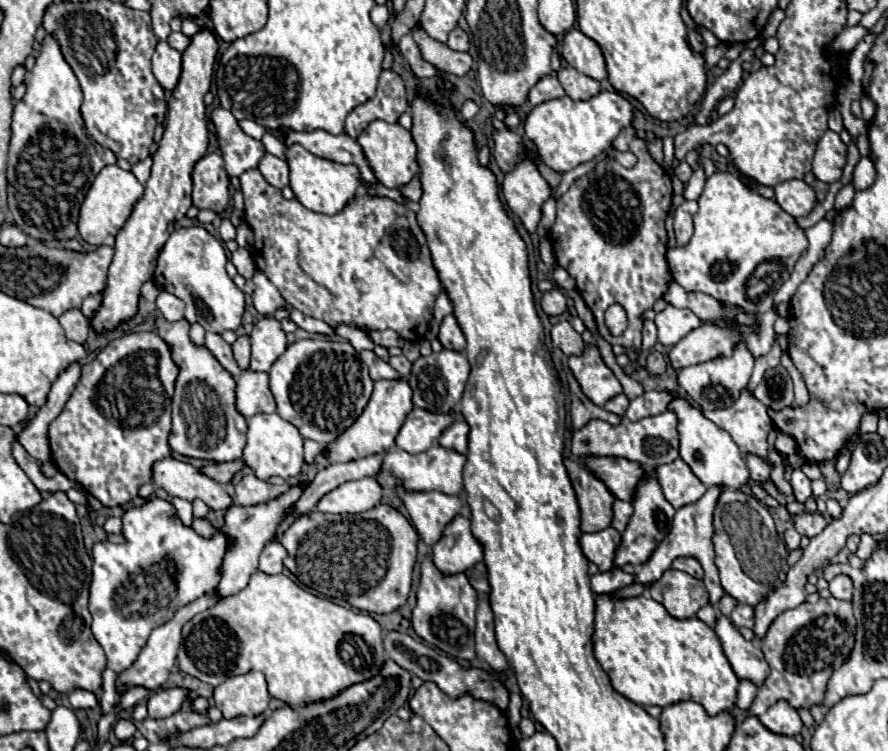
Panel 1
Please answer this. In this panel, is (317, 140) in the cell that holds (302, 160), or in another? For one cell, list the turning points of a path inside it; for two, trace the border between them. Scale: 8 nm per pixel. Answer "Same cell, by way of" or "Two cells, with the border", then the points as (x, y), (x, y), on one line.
Two cells, with the border (286, 146), (300, 144), (310, 153), (316, 155), (316, 157), (330, 159), (330, 161), (335, 161), (336, 163), (356, 165), (360, 170), (364, 186)

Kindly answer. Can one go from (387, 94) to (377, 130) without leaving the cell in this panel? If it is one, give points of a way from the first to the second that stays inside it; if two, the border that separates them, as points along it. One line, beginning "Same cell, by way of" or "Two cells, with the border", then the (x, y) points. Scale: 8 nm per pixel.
Two cells, with the border (356, 140), (358, 135), (372, 121), (382, 120), (391, 124), (398, 122)

